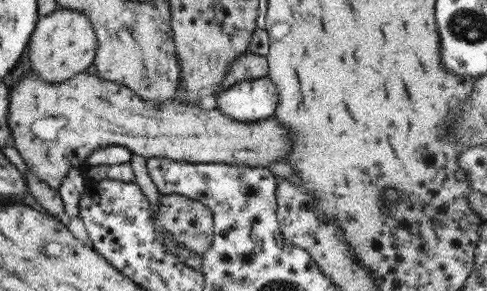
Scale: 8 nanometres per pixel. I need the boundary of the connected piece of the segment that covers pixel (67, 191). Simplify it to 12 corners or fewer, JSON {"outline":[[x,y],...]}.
{"outline":[[70,167],[57,192],[65,222],[78,219],[78,201],[86,179]]}

